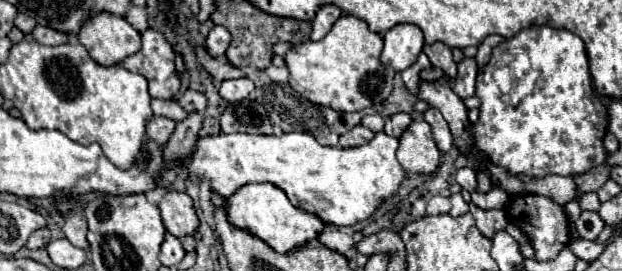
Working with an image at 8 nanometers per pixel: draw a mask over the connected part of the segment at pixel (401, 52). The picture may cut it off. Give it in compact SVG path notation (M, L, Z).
M397 24L387 30L383 38L385 48L381 52L381 62L397 72L407 70L417 60L425 44L421 28L417 28L415 24Z

